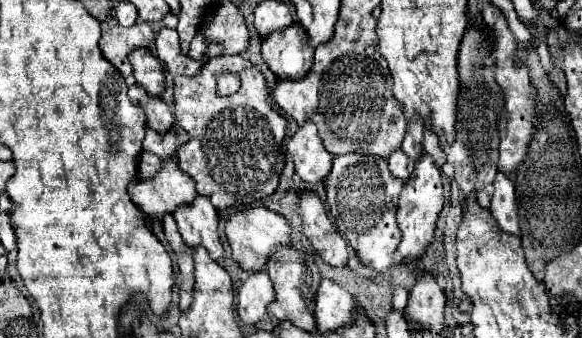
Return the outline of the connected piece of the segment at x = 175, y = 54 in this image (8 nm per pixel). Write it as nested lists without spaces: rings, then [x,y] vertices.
[[[163,27],[157,33],[155,51],[157,51],[157,57],[165,63],[165,71],[171,77],[175,77],[175,75],[197,75],[211,61],[211,55],[207,53],[207,49],[201,55],[201,59],[189,57],[189,53],[185,53],[181,49],[177,31],[175,29],[167,29],[167,27]]]

